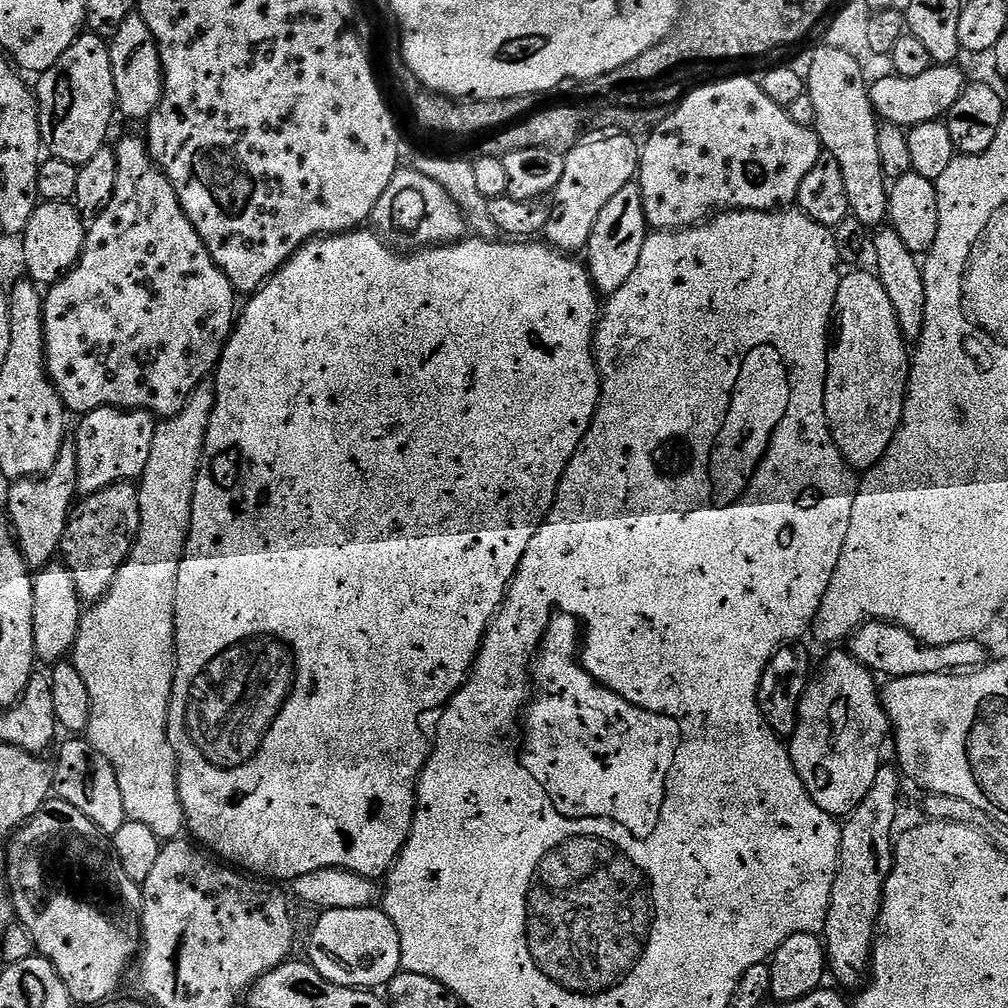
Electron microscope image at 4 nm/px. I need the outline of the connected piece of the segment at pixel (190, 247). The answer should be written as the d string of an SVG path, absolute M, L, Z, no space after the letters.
M128 136L114 144L114 151L118 158L118 182L114 182L114 198L110 198L110 206L106 206L106 210L102 210L91 221L84 238L80 261L57 284L51 285L44 296L44 349L48 359L48 375L52 377L52 384L69 413L83 414L96 408L141 408L157 418L167 418L179 414L192 396L192 391L201 387L207 381L204 380L207 376L209 379L215 373L238 316L238 293L223 270L214 262L210 250L206 250L190 218L186 218L174 186L149 156L147 143L141 137L139 140L136 136Z

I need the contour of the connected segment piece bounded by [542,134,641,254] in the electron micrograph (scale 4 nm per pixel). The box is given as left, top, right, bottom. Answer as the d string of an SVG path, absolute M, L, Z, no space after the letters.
M609 134L585 140L564 153L562 178L558 182L554 199L560 203L560 216L553 215L544 227L542 236L557 252L580 254L590 242L594 222L606 207L606 202L622 190L622 186L637 179L641 145L633 137Z

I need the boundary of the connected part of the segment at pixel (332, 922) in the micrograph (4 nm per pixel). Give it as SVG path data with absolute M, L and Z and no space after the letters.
M379 907L330 910L317 917L306 956L322 978L330 978L338 986L380 990L401 971L400 935L394 922Z

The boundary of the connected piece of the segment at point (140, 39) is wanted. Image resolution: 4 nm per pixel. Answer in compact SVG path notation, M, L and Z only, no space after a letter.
M139 14L128 16L122 26L110 37L110 66L114 74L114 90L119 115L128 120L147 121L162 102L164 93L164 67L160 61L160 51L150 26L146 26Z

